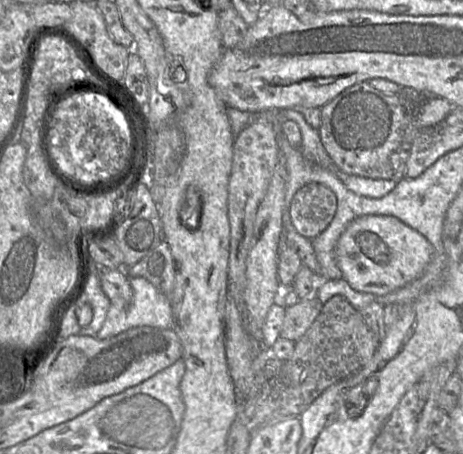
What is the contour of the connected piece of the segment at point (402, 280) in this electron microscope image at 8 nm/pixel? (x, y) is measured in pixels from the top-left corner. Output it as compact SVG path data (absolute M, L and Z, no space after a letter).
M368 215L347 226L335 251L342 278L354 290L383 296L419 278L432 259L434 248L423 235L396 217Z

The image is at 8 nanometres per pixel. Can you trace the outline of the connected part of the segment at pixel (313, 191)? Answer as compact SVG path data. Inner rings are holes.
M320 183L306 184L292 199L291 222L300 235L313 239L328 228L337 206L337 197L329 187Z

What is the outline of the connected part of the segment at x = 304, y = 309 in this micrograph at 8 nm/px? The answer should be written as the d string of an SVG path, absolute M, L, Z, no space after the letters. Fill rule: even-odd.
M304 298L288 306L280 337L297 342L311 327L323 308L318 298Z

